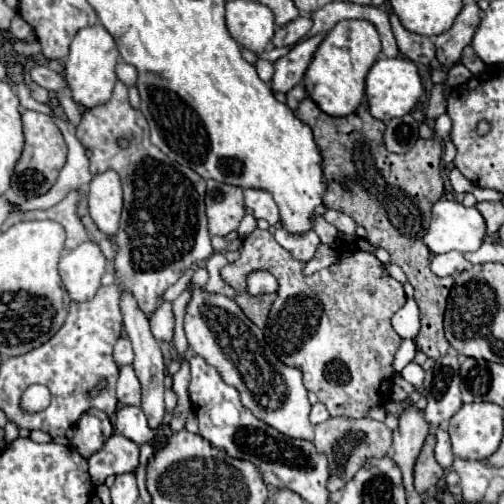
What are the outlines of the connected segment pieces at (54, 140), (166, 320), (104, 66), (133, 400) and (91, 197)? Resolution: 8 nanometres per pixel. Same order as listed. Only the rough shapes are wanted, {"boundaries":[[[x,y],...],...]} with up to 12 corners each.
{"boundaries":[[[22,111],[26,145],[12,189],[46,193],[66,163],[66,143],[44,113]],[[168,301],[150,315],[158,341],[172,341],[174,315]],[[102,25],[76,33],[64,65],[74,103],[108,103],[120,53]],[[132,365],[120,367],[120,405],[140,405],[142,387]],[[116,171],[94,175],[88,207],[98,229],[114,235],[122,211]]]}

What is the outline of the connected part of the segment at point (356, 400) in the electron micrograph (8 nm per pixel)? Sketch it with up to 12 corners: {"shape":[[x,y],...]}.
{"shape":[[268,231],[222,269],[278,279],[264,329],[332,417],[390,397],[402,283],[350,249],[310,277]]}

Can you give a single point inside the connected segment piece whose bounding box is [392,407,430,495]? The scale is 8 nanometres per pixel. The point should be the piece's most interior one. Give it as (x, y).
(409, 437)

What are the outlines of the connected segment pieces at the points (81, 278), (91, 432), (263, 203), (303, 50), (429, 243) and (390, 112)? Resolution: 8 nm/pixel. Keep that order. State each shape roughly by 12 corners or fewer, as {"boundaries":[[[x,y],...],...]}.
{"boundaries":[[[94,241],[60,259],[72,301],[96,295],[106,259]],[[90,409],[74,427],[72,447],[90,457],[112,433],[108,415]],[[244,191],[256,219],[278,223],[278,207],[266,191]],[[324,35],[296,43],[274,63],[272,91],[296,87]],[[440,199],[426,247],[434,255],[476,251],[486,235],[476,207]],[[378,59],[366,77],[370,113],[404,117],[422,95],[416,65]]]}

